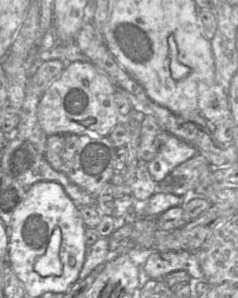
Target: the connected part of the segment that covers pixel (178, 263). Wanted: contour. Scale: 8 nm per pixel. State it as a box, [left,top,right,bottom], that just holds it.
[141,251,205,280]

